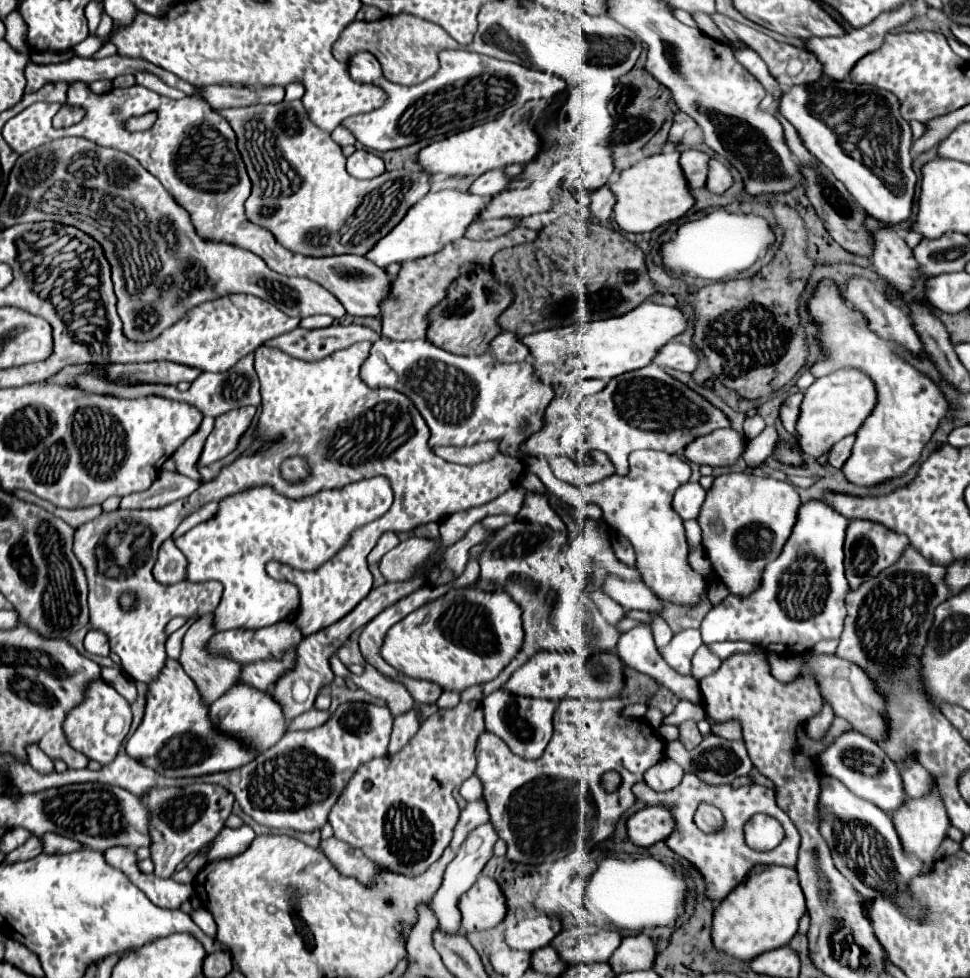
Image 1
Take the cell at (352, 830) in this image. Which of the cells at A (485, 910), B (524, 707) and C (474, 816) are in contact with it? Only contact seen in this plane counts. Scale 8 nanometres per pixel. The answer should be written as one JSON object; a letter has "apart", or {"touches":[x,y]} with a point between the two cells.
{"A":"apart","B":{"touches":[483,715]},"C":{"touches":[453,829]}}

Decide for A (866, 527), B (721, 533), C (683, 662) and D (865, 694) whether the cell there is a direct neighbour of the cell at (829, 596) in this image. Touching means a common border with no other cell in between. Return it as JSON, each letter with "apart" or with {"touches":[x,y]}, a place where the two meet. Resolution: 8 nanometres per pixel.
{"A":{"touches":[844,556]},"B":{"touches":[772,560]},"C":{"touches":[701,635]},"D":{"touches":[789,657]}}

